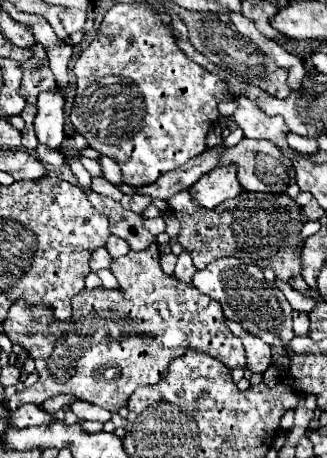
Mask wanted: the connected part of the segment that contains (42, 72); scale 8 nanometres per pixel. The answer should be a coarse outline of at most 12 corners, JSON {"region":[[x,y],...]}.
{"region":[[34,44],[34,58],[22,64],[20,94],[36,104],[40,92],[58,88],[46,50]]}

